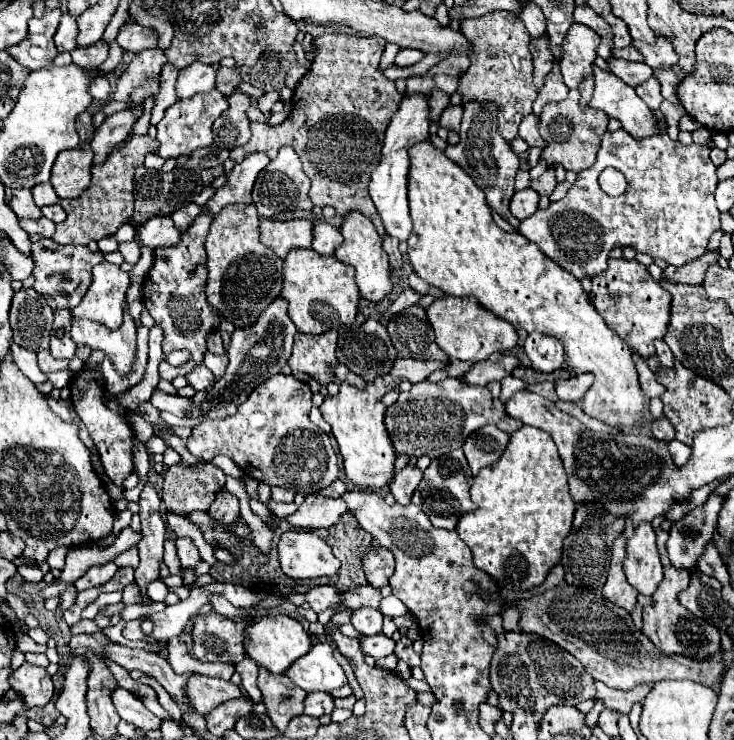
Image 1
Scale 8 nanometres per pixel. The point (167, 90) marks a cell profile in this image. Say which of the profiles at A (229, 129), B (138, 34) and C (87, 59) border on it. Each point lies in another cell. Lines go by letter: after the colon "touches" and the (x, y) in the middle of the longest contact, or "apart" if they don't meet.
A: apart
B: apart
C: apart

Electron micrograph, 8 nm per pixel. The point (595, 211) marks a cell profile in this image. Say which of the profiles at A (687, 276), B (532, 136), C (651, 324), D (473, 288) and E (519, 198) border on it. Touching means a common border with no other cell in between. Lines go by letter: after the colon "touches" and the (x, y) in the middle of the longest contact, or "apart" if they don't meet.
A: touches (689, 261)
B: apart
C: touches (602, 271)
D: touches (548, 256)
E: touches (528, 216)

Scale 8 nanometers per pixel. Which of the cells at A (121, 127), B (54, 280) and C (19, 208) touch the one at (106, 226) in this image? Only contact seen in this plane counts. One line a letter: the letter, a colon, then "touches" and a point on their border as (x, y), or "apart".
A: touches (111, 150)
B: touches (67, 244)
C: apart

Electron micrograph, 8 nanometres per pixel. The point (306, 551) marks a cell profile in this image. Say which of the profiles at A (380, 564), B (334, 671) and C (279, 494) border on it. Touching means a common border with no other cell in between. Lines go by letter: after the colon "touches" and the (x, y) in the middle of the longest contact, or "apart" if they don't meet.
A: apart
B: apart
C: apart

